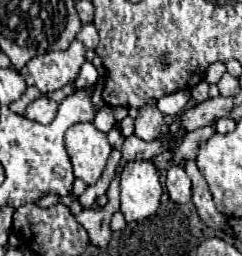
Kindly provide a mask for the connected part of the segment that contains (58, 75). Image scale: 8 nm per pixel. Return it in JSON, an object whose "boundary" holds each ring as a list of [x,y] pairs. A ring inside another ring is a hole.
{"boundary":[[[74,40],[64,52],[46,52],[44,56],[32,58],[20,74],[28,86],[36,86],[42,94],[60,90],[76,80],[80,66],[86,62],[86,48]]]}

